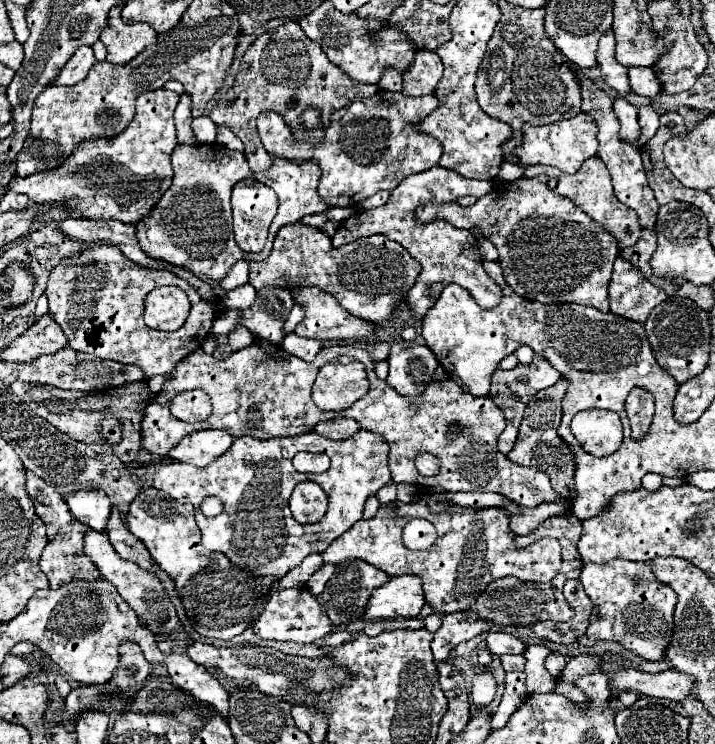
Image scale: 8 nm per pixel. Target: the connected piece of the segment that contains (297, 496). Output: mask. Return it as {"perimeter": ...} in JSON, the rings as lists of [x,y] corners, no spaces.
{"perimeter":[[[301,482],[295,486],[289,500],[291,514],[301,524],[311,524],[321,520],[327,508],[327,496],[319,484]]]}

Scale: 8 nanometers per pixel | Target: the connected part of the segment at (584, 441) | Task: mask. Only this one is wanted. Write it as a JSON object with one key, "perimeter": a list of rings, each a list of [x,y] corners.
{"perimeter":[[[583,410],[575,414],[571,420],[571,432],[587,454],[599,458],[617,452],[623,442],[619,414],[611,410]]]}

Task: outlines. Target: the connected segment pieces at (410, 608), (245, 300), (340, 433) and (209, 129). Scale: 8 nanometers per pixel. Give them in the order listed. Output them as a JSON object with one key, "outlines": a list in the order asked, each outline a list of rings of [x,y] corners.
{"outlines":[[[[397,576],[373,590],[363,620],[415,618],[425,606],[419,576]]],[[[243,284],[243,286],[235,288],[235,290],[225,292],[225,296],[221,300],[223,300],[225,308],[241,310],[241,308],[249,308],[249,304],[255,300],[255,294],[257,292],[255,292],[255,288],[251,284]]],[[[335,418],[335,420],[327,420],[317,424],[317,434],[329,438],[329,440],[345,440],[349,436],[353,436],[361,426],[351,420],[351,418]]],[[[207,116],[195,118],[195,120],[191,122],[191,128],[193,128],[193,134],[197,134],[197,140],[199,140],[199,142],[215,142],[217,126],[215,126]]]]}

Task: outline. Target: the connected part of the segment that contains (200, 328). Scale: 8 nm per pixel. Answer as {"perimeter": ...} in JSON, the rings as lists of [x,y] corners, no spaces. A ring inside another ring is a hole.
{"perimeter":[[[93,246],[85,248],[79,258],[63,260],[53,268],[45,294],[49,298],[49,314],[61,326],[73,350],[93,354],[101,360],[135,364],[151,378],[155,374],[169,374],[177,362],[205,342],[215,308],[195,290],[169,270],[149,270],[125,260],[119,248]],[[157,286],[179,286],[191,300],[189,320],[175,332],[151,330],[143,322],[145,296]]]}

